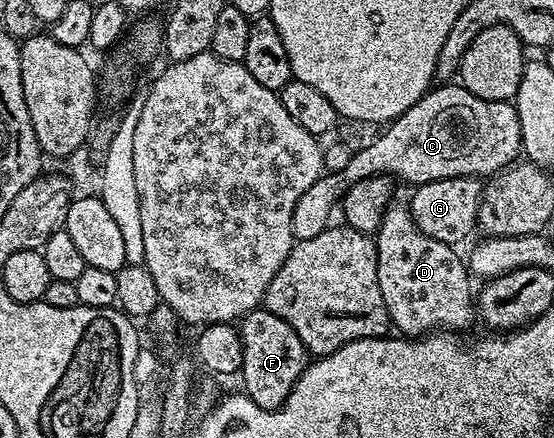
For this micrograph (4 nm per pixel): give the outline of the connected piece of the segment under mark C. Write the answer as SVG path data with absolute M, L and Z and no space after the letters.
M442 83L425 93L404 115L385 126L386 129L375 141L370 141L362 150L351 152L348 164L335 173L323 172L322 176L296 199L296 207L292 207L292 235L295 242L312 239L325 229L331 228L330 212L339 208L340 202L353 185L360 179L368 179L379 175L389 175L399 182L407 181L410 187L424 183L439 181L445 177L477 177L489 179L494 174L506 169L519 160L522 153L522 136L520 135L520 119L513 104L509 101L489 101L472 95L460 83Z

